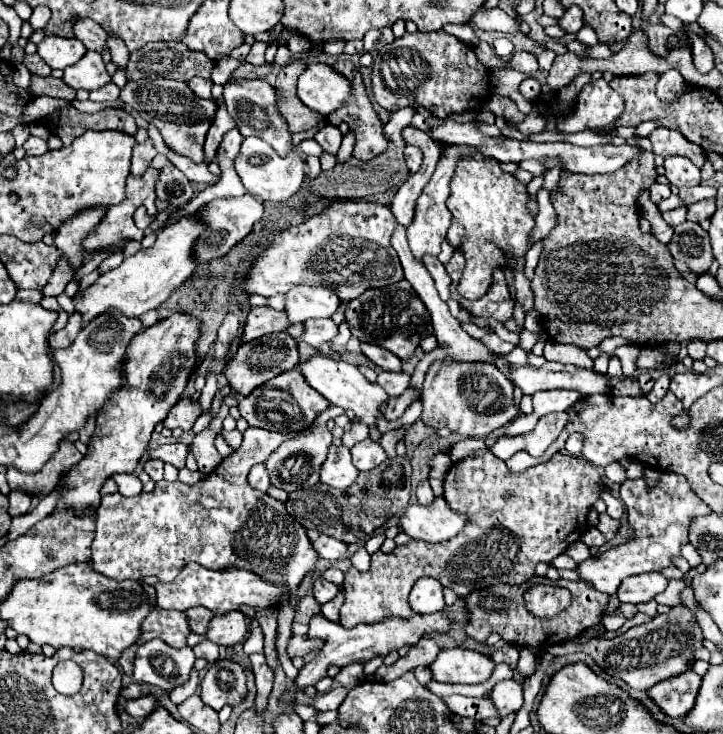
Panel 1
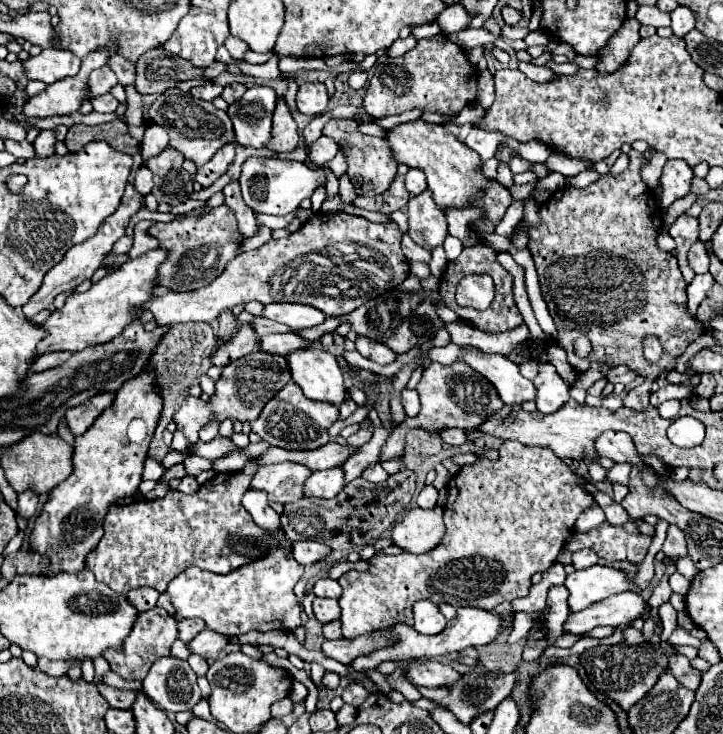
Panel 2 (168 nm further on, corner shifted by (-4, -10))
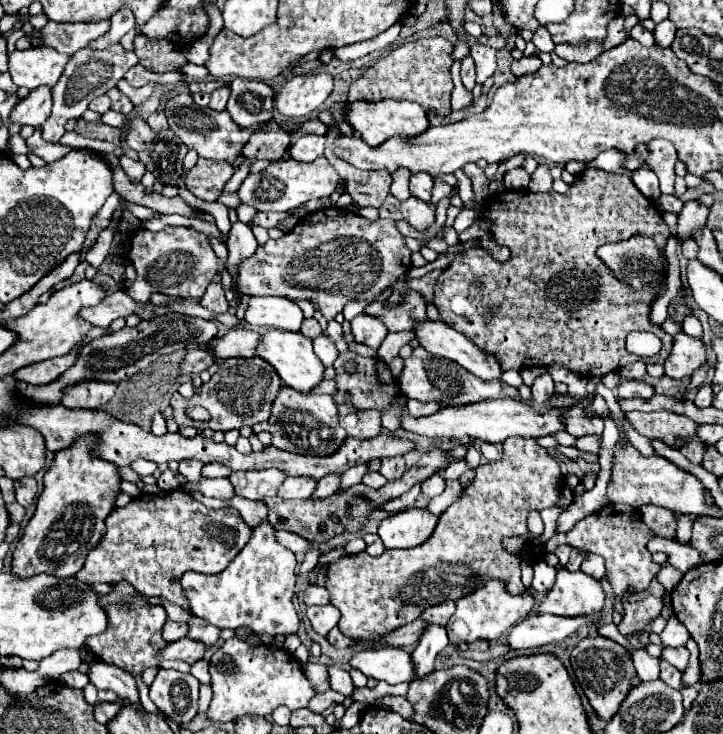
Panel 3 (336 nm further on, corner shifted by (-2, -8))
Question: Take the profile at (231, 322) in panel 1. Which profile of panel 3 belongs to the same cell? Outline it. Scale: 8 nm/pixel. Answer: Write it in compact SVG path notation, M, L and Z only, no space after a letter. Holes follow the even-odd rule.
M211 281L207 285L205 295L201 297L201 305L211 309L213 313L225 313L229 309L229 303L227 303L225 293L223 293L223 285L219 281Z

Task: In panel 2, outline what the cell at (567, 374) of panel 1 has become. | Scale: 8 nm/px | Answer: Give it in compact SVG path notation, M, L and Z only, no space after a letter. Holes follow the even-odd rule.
M463 353L463 361L469 363L481 375L485 375L497 387L497 393L507 405L521 405L537 397L533 381L523 377L519 367L511 363L505 355Z

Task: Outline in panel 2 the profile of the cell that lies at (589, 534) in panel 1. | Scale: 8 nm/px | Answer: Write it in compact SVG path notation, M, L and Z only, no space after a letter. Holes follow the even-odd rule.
M583 549L583 551L577 551L573 553L573 567L575 569L585 569L589 565L595 565L597 563L597 553L591 551L591 549Z

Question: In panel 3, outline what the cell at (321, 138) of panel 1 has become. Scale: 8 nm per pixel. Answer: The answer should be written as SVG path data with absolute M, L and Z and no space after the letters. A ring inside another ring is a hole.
M303 135L289 145L287 153L295 161L315 161L317 157L323 155L323 149L325 149L325 137Z

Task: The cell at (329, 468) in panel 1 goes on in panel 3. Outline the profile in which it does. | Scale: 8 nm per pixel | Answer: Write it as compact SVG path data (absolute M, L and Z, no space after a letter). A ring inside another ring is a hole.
M287 477L283 485L277 489L277 495L281 499L309 499L315 491L317 483L309 477Z

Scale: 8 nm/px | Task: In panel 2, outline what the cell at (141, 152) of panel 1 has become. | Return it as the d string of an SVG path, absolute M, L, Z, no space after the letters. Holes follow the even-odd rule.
M149 125L147 131L145 131L145 137L141 141L141 165L147 165L149 159L157 157L169 143L169 137L165 133L163 127L157 127L157 125Z

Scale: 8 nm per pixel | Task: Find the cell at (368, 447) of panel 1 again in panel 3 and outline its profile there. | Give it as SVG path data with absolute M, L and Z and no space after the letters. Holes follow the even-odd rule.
M367 471L361 481L363 481L367 487L371 487L371 489L381 489L381 487L387 483L387 479L385 479L381 473L373 473L373 471Z

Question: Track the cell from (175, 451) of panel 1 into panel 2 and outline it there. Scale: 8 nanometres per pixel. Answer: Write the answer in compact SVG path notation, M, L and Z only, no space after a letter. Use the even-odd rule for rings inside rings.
M197 455L187 457L187 459L183 461L183 465L185 465L187 475L199 475L201 471L207 471L207 469L213 467L211 461L207 461L207 459L203 459L203 457L197 457Z

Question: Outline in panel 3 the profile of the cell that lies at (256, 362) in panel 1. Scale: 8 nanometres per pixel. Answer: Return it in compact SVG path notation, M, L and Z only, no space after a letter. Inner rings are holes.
M251 357L251 359L231 359L231 361L223 361L219 365L219 371L215 375L211 375L211 379L207 383L201 385L201 391L195 393L191 399L181 397L179 393L173 393L171 397L171 407L173 407L173 419L177 421L179 427L195 427L195 429L211 429L211 431L231 431L231 429L241 429L245 425L255 425L259 421L267 421L271 415L271 403L275 399L275 395L281 389L281 381L279 375L275 373L275 369L271 369L271 365L267 365L267 361L259 361L259 357ZM201 405L211 413L211 421L207 423L197 423L193 419L189 419L183 409L187 407L195 407Z

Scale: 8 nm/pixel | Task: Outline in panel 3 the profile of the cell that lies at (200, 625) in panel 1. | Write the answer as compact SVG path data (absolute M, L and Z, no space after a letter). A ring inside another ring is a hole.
M167 621L165 625L163 625L163 639L167 641L167 643L171 643L171 641L177 641L177 639L181 639L181 637L185 637L187 635L187 623L175 623L175 621Z

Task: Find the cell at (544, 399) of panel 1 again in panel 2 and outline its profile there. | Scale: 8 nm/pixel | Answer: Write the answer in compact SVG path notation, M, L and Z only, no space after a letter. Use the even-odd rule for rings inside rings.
M551 363L541 365L539 375L537 375L537 379L533 380L533 383L537 387L535 401L537 401L537 409L541 413L555 413L571 399L571 395L569 395L571 385L557 375L557 371Z

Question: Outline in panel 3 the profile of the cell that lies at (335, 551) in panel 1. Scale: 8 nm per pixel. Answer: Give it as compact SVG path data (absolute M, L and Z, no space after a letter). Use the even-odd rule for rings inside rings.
M275 531L275 539L293 553L305 553L309 549L309 541L291 531Z

